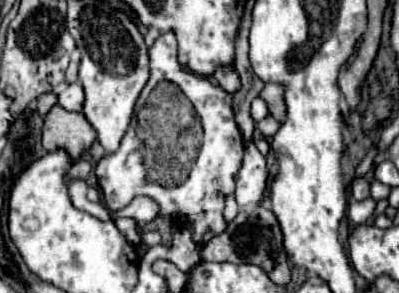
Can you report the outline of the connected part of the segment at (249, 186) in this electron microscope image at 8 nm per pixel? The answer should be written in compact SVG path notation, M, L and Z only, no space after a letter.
M252 141L246 143L244 165L236 177L236 201L238 205L258 205L264 197L268 183L268 169L264 155L256 149Z

